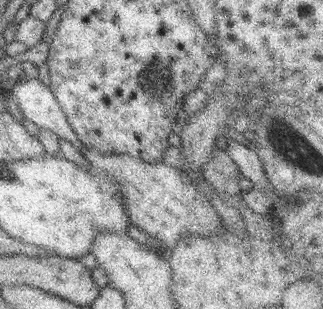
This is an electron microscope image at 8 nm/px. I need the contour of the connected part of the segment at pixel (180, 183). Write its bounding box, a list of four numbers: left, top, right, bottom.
[79,147,221,255]

